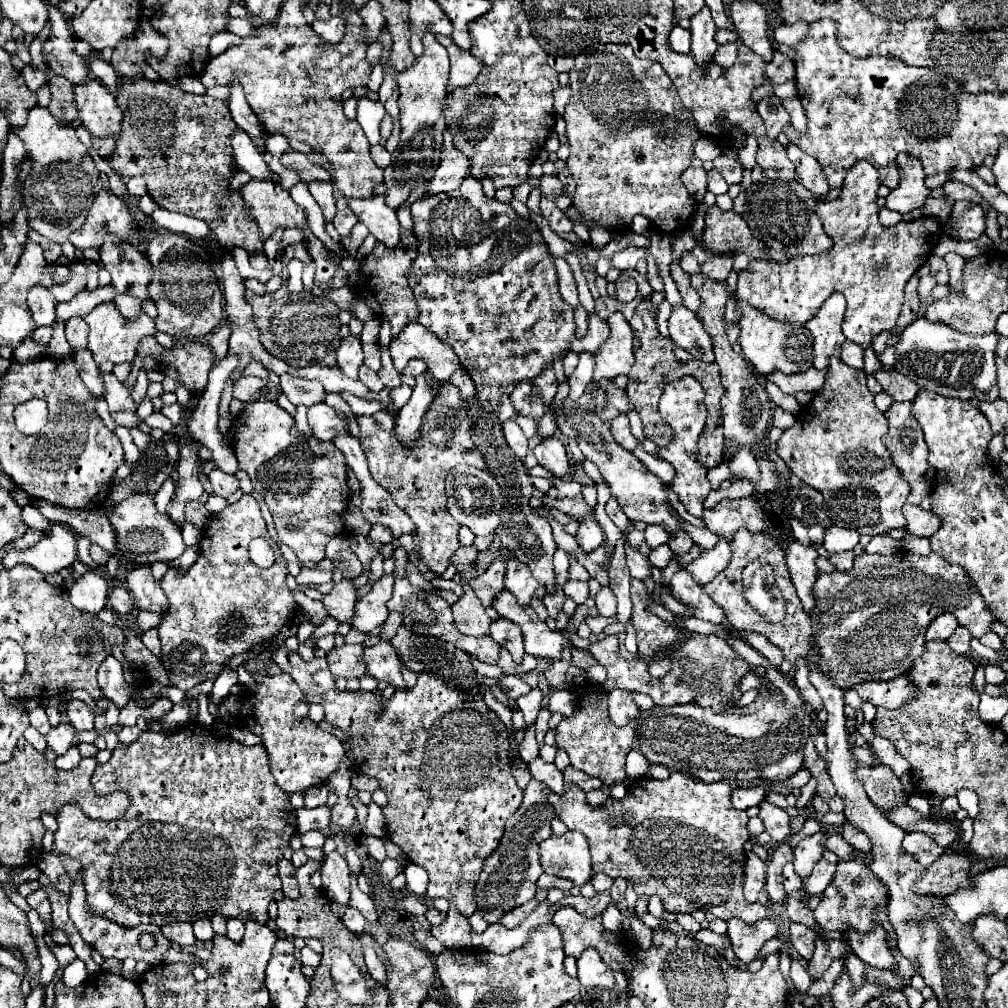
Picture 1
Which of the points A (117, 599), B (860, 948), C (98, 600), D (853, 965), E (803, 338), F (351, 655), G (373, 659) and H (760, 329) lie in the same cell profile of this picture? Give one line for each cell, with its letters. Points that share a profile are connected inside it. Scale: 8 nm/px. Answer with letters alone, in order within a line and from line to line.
A
B
C
D
E H
F
G

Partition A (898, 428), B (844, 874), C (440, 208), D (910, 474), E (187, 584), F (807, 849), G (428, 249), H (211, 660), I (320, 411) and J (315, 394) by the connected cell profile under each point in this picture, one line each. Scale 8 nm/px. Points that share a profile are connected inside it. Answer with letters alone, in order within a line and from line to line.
A D
B
C G
E H
F
I
J

